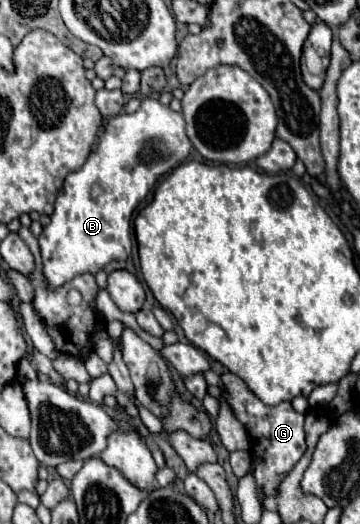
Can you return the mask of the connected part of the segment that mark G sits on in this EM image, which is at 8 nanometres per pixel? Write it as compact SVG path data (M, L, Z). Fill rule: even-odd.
M224 373L222 381L226 385L226 399L228 399L236 419L246 427L246 431L254 443L254 447L252 447L254 457L262 459L260 463L256 463L252 467L252 473L258 481L260 499L262 499L264 495L272 495L276 491L276 487L282 481L282 477L286 475L286 471L290 471L290 467L294 467L298 463L298 459L304 455L304 451L306 451L304 415L296 413L288 401L282 401L272 407L262 403L248 389L248 385L240 377L236 377L234 373Z

